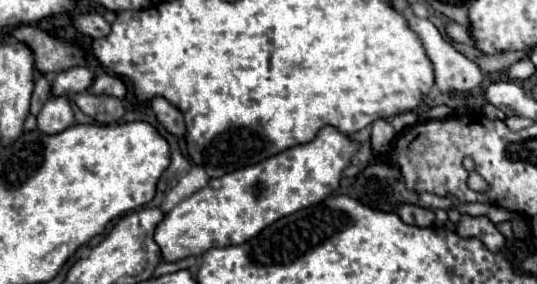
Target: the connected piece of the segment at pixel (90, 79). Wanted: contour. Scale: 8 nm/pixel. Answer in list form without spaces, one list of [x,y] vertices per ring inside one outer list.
[[[74,66],[52,78],[52,94],[60,96],[70,92],[84,92],[92,84],[94,84],[94,72],[86,66]]]

